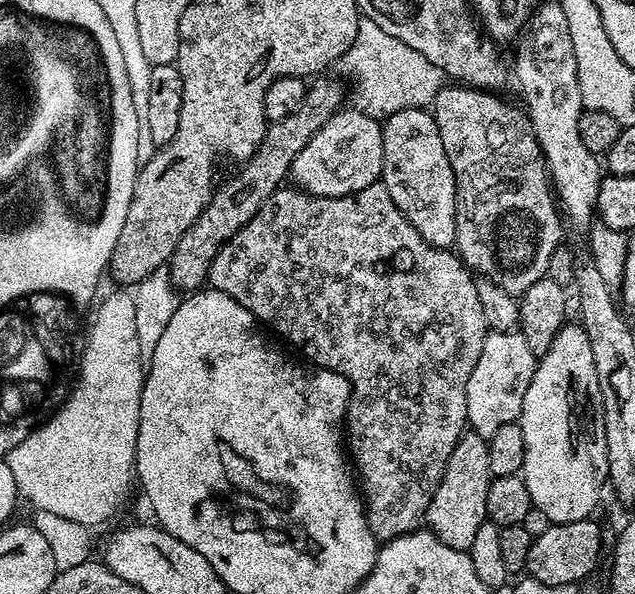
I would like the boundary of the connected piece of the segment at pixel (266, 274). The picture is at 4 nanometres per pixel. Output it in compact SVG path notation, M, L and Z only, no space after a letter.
M382 183L336 198L319 197L302 188L289 188L281 187L273 191L254 217L225 242L214 255L214 263L210 263L207 284L242 303L246 311L255 315L257 322L265 326L268 324L278 336L285 337L297 349L295 352L301 358L319 368L332 369L342 374L350 383L352 397L348 401L346 445L362 486L364 514L377 542L393 541L396 537L416 532L425 524L430 499L434 499L434 491L438 491L438 483L446 471L450 451L454 451L458 439L466 432L466 383L470 383L470 371L474 371L474 363L478 363L478 355L482 355L482 343L490 332L478 295L478 281L452 249L430 247L430 243L426 243L426 239L414 231L406 215L394 207L394 199L390 199L390 191L386 191Z

